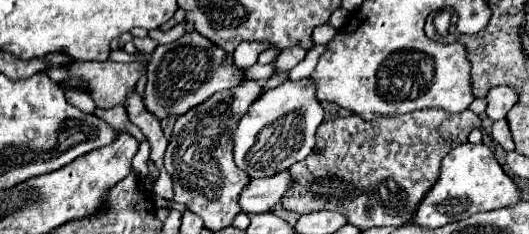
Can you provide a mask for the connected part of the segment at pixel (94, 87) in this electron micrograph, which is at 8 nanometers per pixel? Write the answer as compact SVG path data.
M74 61L70 67L52 67L48 69L48 77L56 79L58 83L62 81L70 81L74 79L82 79L84 83L88 83L88 91L96 103L96 107L100 109L112 109L116 105L126 105L128 95L134 91L138 79L144 75L146 65L144 61L132 61L132 63L114 63L114 61L106 61L106 63L98 63L98 61Z

